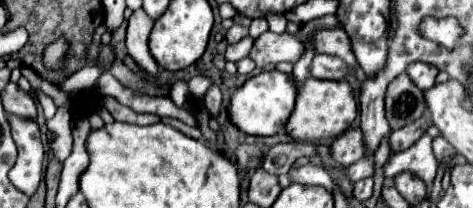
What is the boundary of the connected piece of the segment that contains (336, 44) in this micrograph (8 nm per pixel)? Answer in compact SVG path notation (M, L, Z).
M324 28L312 32L312 46L318 54L332 54L342 58L350 68L356 66L348 34L342 28Z

